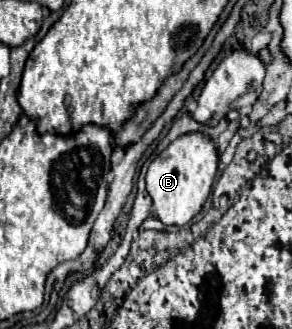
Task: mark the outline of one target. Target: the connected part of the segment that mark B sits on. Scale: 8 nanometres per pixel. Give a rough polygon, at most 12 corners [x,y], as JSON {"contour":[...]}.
{"contour":[[203,134],[171,142],[145,176],[165,226],[197,216],[217,174]]}

